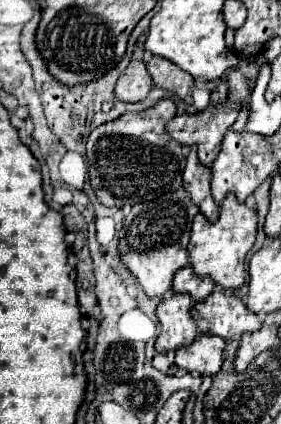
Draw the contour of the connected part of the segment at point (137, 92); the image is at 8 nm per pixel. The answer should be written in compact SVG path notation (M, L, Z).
M137 42L137 48L133 52L133 58L129 62L129 66L125 68L125 72L119 76L117 86L115 86L115 96L123 102L139 102L143 100L151 86L153 80L145 68L145 48L143 42Z

